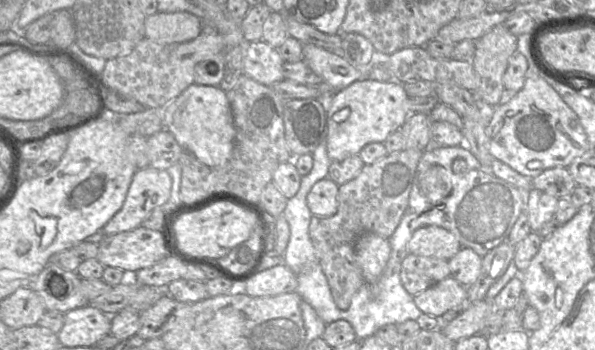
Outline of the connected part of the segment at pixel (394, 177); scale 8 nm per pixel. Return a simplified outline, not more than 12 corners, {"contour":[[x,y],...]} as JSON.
{"contour":[[423,150],[364,165],[339,186],[333,216],[309,236],[333,300],[365,283],[356,240],[389,239],[408,206]]}

